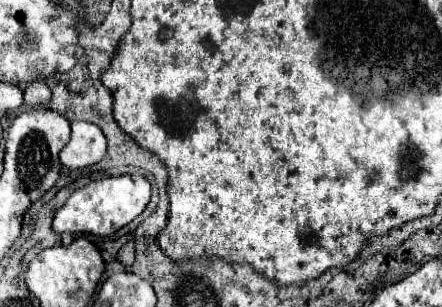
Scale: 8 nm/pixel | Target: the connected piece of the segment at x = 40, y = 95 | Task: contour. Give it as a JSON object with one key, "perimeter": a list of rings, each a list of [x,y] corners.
{"perimeter":[[[34,80],[32,84],[28,84],[24,88],[24,106],[34,108],[34,106],[42,106],[52,98],[52,92],[48,88],[46,82],[42,80]]]}

